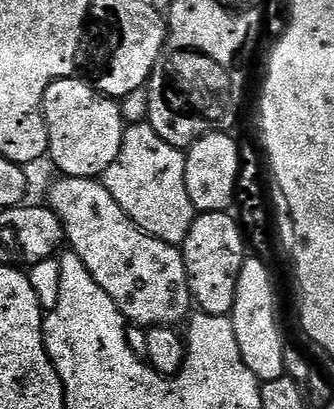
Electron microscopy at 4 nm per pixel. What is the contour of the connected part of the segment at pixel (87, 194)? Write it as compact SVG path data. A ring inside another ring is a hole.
M55 178L48 196L48 206L60 217L64 228L64 239L69 250L88 265L88 273L96 277L96 285L116 301L120 313L131 324L143 329L151 327L170 327L187 318L192 311L190 286L186 276L186 266L181 250L150 236L129 219L128 213L116 203L112 194L98 179Z

